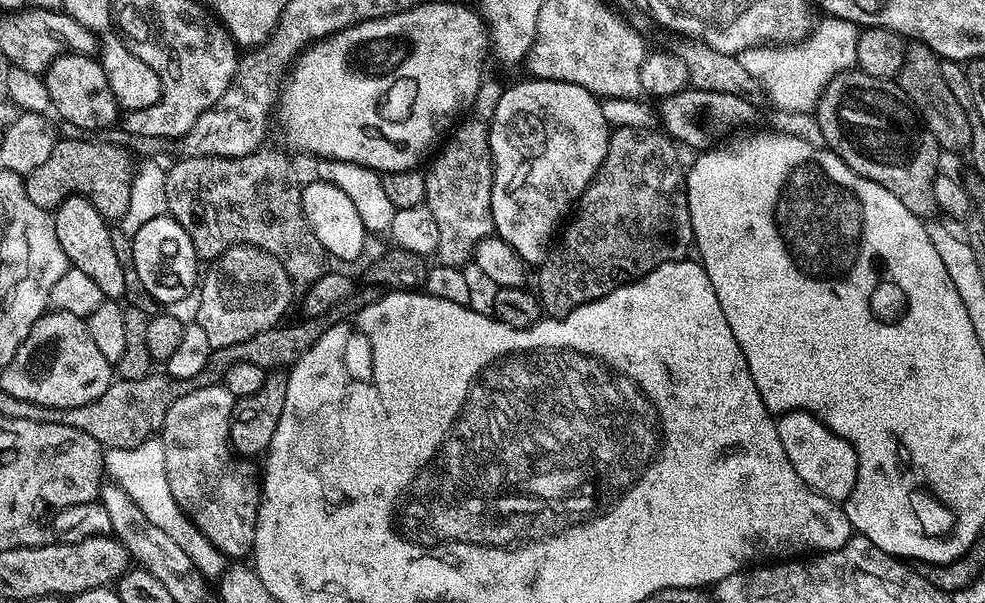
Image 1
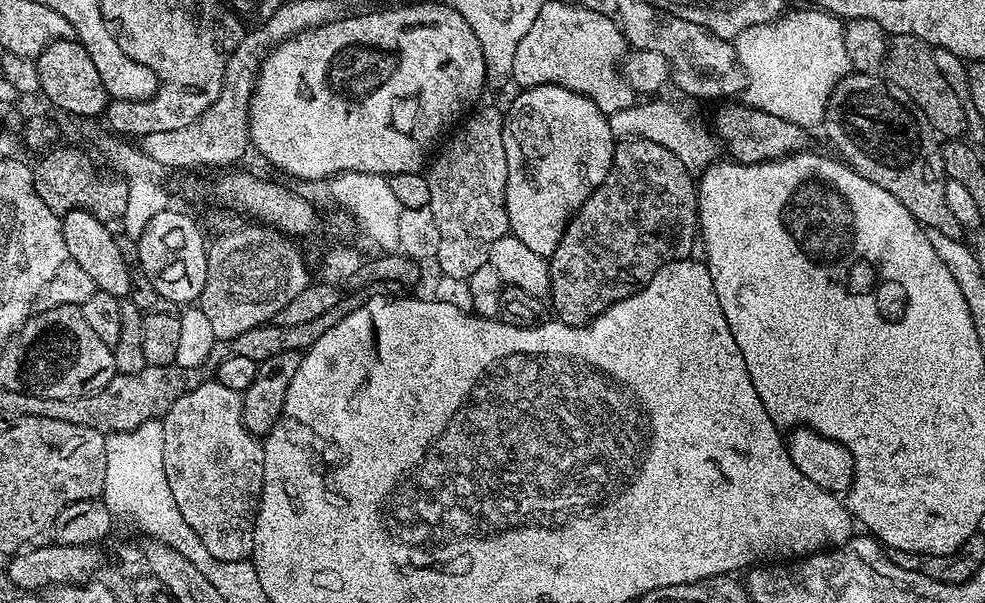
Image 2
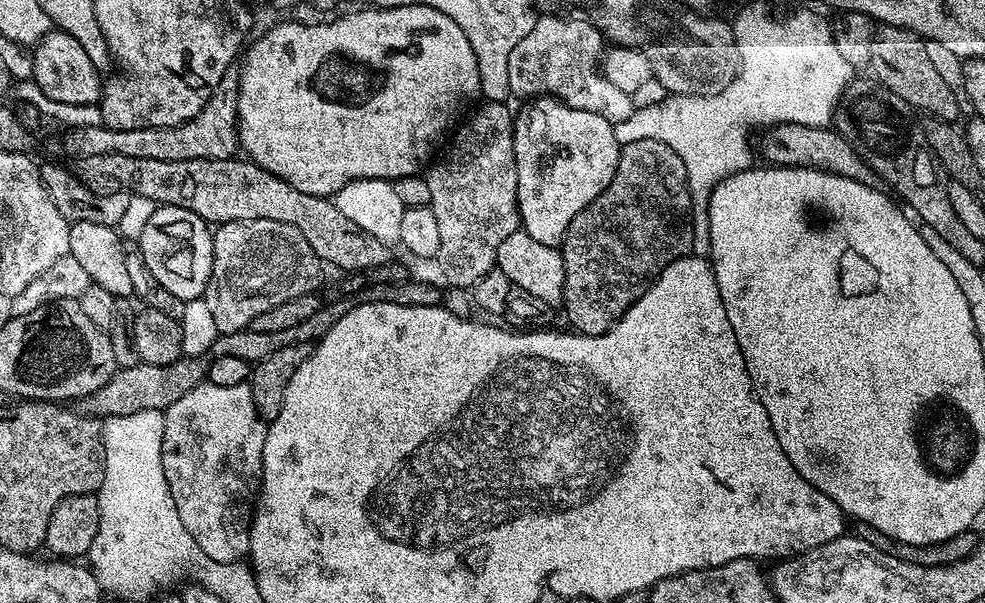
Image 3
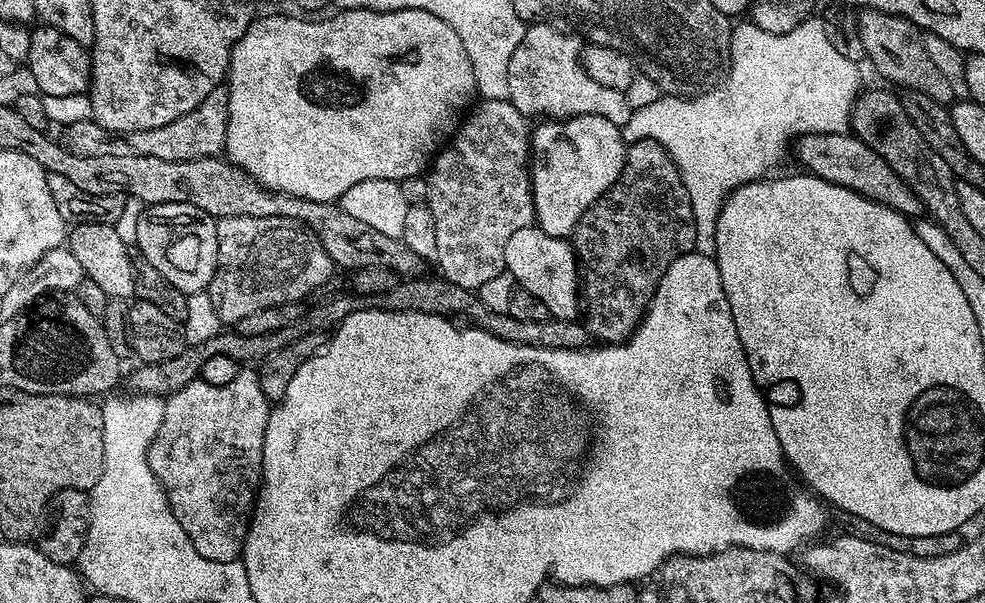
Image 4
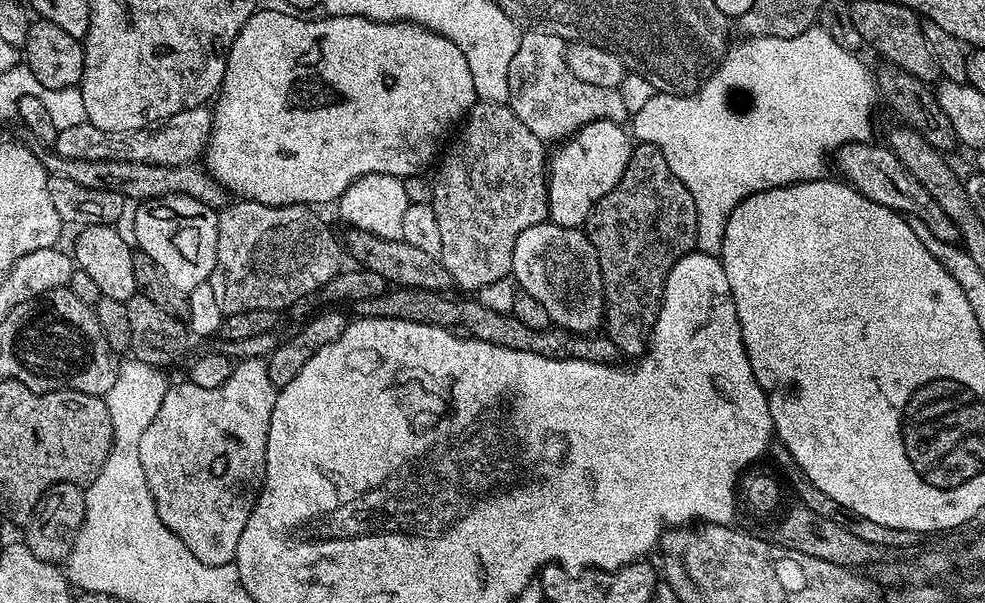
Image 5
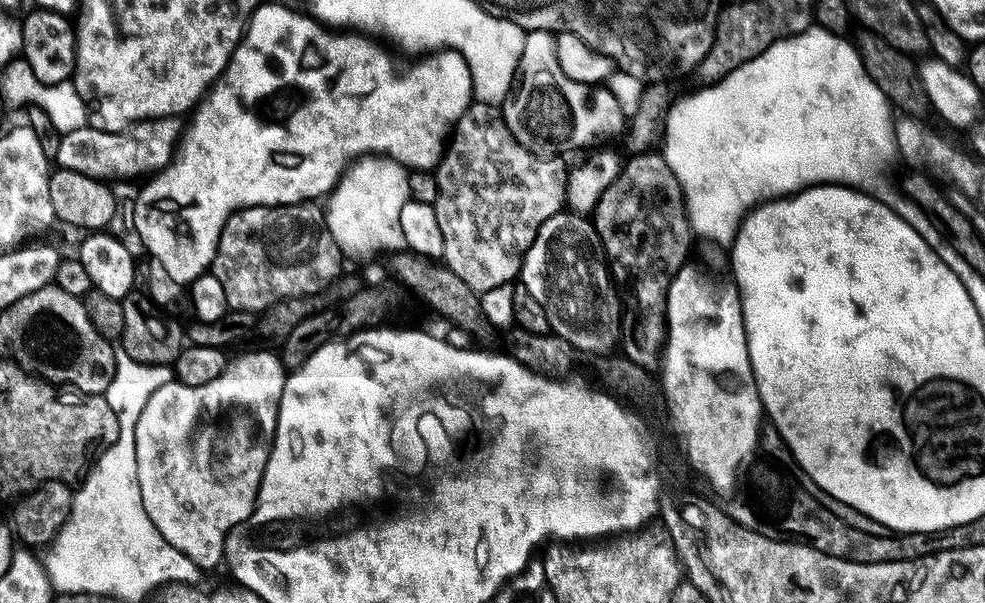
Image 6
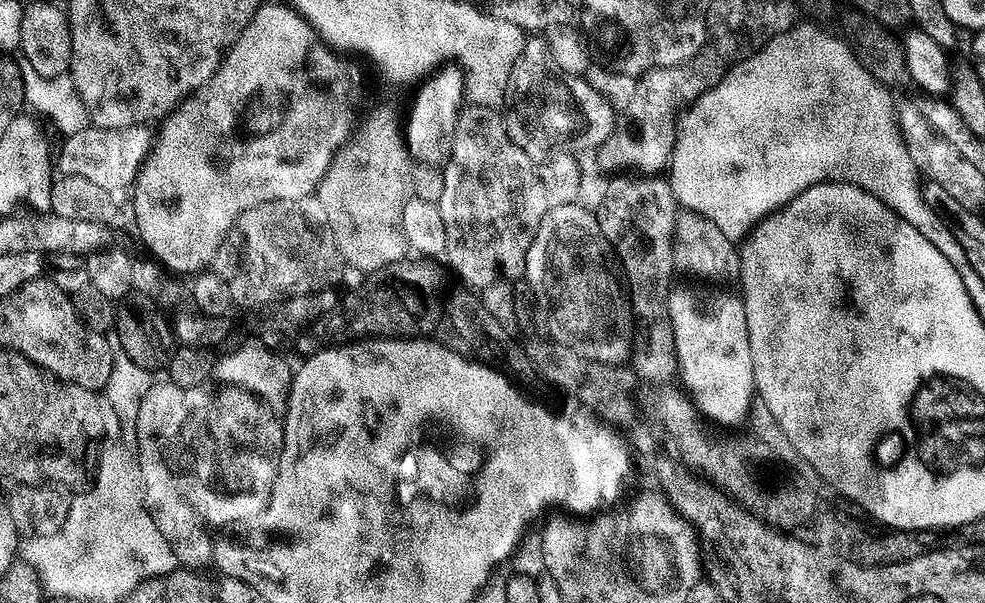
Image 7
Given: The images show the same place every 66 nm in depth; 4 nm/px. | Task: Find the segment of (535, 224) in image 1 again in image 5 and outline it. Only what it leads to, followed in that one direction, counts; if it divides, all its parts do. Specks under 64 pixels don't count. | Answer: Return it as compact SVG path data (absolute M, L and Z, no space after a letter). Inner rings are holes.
M595 120L582 126L559 145L556 153L551 153L547 161L548 170L548 215L551 223L567 228L587 225L588 216L594 206L622 178L630 162L634 140L624 124L609 120Z

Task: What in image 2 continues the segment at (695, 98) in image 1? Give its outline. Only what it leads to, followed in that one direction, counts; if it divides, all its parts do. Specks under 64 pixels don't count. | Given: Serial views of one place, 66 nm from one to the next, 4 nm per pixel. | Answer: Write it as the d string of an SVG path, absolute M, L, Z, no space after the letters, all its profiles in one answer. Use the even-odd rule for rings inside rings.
M724 102L716 112L715 135L719 143L728 147L733 161L742 164L765 164L768 160L781 160L809 147L809 129L802 124L778 118L778 114L766 114L766 110L753 108L747 102Z

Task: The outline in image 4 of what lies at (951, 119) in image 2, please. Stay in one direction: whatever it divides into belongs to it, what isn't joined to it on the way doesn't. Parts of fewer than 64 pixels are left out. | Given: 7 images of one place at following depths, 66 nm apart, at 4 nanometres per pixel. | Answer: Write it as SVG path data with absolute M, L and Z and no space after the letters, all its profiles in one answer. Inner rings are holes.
M865 8L857 15L857 28L867 62L872 63L889 80L889 85L897 84L892 86L900 90L926 94L926 98L934 98L934 102L945 106L953 103L950 85L931 61L929 45L924 42L925 33L916 25L898 14L886 14L882 10Z

